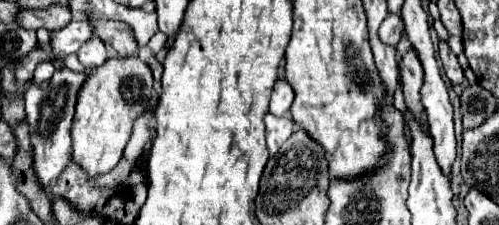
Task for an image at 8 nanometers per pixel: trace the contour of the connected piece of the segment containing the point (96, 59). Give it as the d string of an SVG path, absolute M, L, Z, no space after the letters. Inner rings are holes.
M92 37L88 39L80 51L78 51L78 59L80 63L86 67L86 69L94 69L94 67L100 67L104 61L106 61L106 47L102 43L102 39L98 37Z

